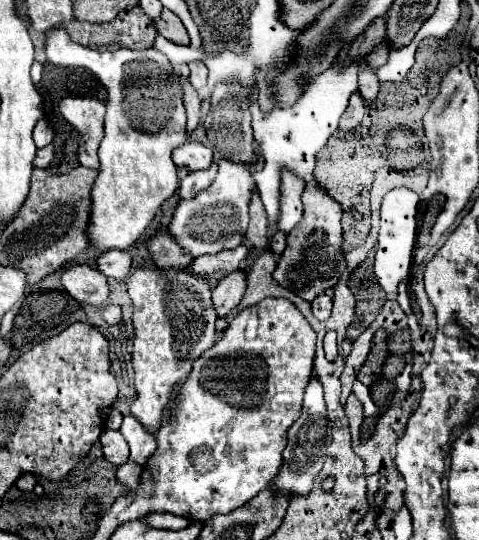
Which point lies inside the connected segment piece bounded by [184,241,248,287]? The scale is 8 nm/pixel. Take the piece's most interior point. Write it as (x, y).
(213, 268)

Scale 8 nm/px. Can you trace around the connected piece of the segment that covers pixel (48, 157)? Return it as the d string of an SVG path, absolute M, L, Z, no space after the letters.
M46 145L42 149L38 149L36 153L36 159L34 159L34 167L48 167L54 159L54 145Z

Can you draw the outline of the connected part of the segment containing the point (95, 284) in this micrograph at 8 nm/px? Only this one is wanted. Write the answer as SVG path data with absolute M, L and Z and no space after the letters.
M90 265L68 267L62 273L62 285L76 301L94 307L102 305L110 295L106 277L100 271L92 269Z

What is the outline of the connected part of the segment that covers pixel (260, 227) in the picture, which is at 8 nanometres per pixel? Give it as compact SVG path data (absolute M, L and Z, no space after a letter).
M258 189L252 191L252 199L250 199L248 211L250 211L250 223L248 223L246 239L248 239L250 245L264 249L266 243L268 243L268 237L266 237L268 235L268 215L266 215L266 209L262 205Z

